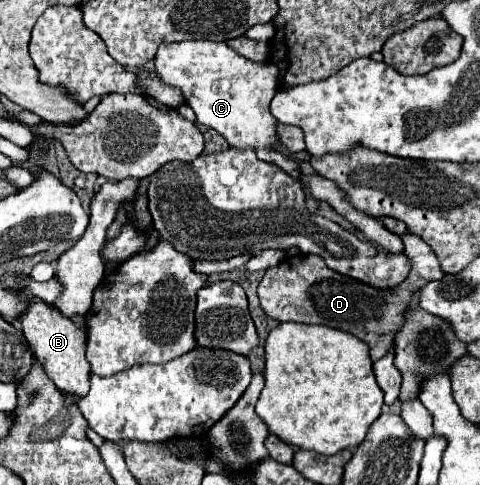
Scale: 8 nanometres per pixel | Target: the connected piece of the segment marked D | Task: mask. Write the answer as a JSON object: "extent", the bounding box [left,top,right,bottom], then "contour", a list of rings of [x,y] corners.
{"extent":[258,233,444,361],"contour":[[[414,233],[402,235],[404,253],[412,261],[410,275],[396,287],[378,289],[366,283],[360,283],[352,277],[340,275],[330,269],[318,255],[294,255],[286,257],[280,265],[268,269],[258,285],[258,297],[262,309],[276,321],[294,321],[294,323],[316,323],[328,325],[342,331],[348,331],[368,343],[372,361],[378,361],[396,345],[396,333],[406,321],[406,309],[414,291],[418,291],[428,281],[444,275],[436,255],[428,245]]]}

